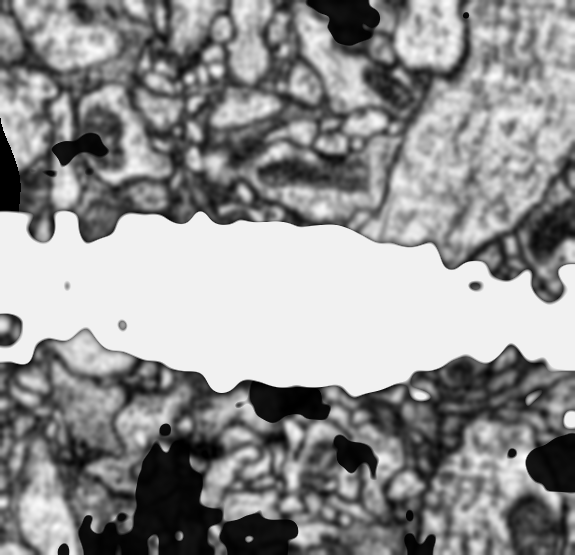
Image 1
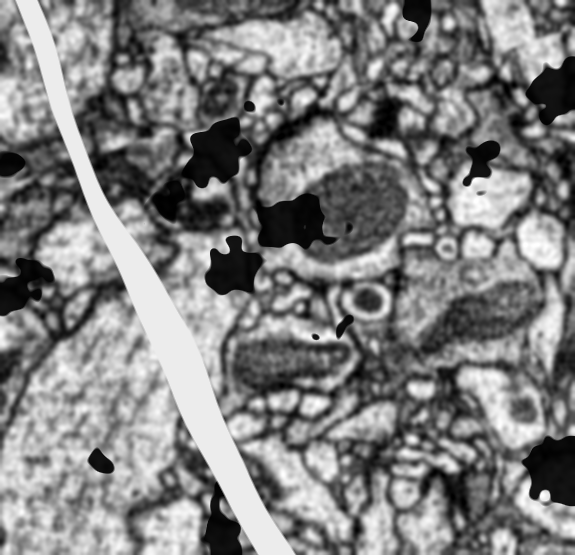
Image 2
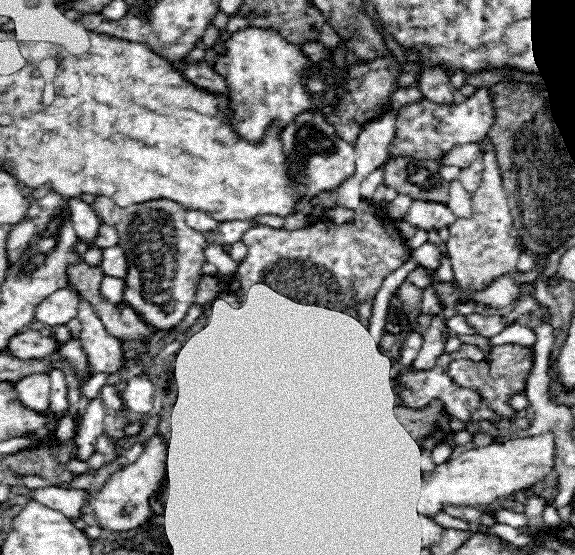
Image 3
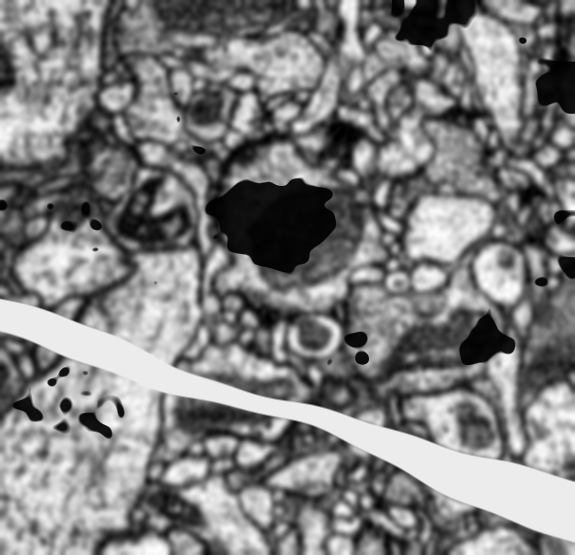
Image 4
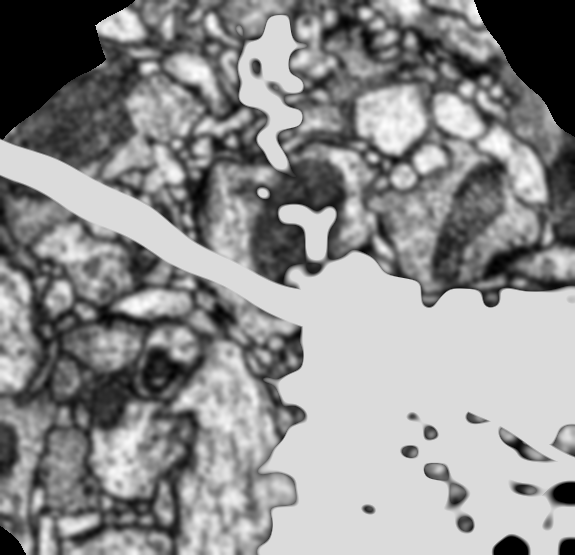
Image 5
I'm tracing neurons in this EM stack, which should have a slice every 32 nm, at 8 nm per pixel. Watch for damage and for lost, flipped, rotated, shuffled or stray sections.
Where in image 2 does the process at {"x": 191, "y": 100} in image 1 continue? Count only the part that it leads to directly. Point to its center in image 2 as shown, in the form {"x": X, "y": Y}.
{"x": 419, "y": 419}

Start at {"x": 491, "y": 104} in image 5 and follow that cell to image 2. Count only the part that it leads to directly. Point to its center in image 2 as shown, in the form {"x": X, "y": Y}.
{"x": 568, "y": 275}

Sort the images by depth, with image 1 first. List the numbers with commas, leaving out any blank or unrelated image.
1, 4, 2, 3, 5

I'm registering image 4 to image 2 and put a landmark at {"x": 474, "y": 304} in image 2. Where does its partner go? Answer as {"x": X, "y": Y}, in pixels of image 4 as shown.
{"x": 426, "y": 337}

